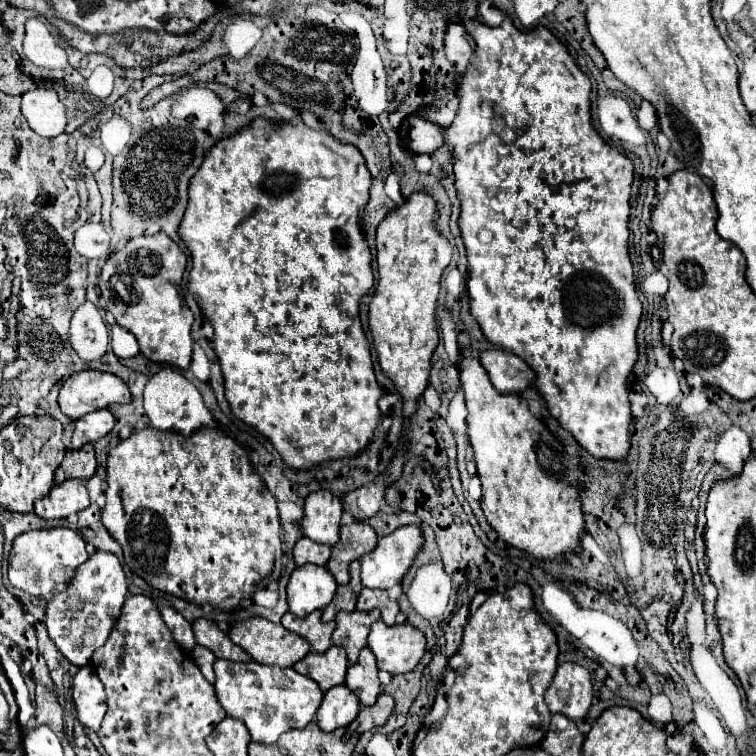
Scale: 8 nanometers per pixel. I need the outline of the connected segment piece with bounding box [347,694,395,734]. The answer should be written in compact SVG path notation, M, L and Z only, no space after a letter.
M381 694L377 698L377 702L373 706L363 706L357 720L353 724L349 724L349 732L357 732L357 734L363 734L375 726L383 726L389 716L393 714L393 708L395 708L395 700L393 696L389 694Z

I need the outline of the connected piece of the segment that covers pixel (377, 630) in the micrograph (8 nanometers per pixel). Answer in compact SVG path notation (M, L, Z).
M377 620L371 626L367 646L373 650L379 670L387 670L393 676L405 674L423 658L425 634L409 622L387 626L383 620Z

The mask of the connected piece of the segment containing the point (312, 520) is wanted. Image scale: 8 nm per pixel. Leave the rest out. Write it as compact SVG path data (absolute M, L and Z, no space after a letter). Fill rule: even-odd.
M317 490L305 500L303 534L319 544L337 544L343 504L329 490Z

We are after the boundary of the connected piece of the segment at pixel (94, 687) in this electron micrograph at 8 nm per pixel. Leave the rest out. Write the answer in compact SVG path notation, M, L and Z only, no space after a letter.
M93 666L79 668L73 678L73 702L77 708L77 718L85 728L97 730L107 712L105 688L93 672Z

